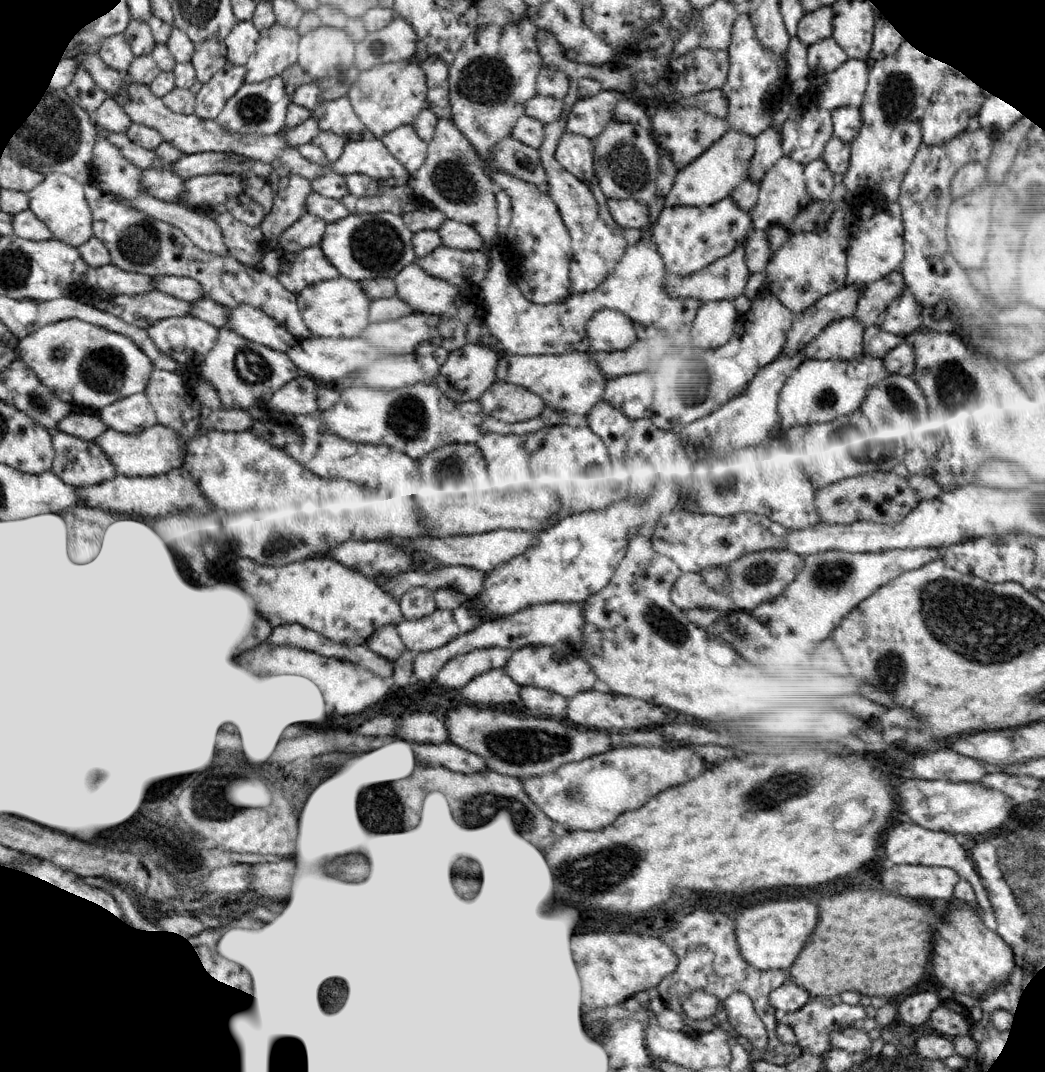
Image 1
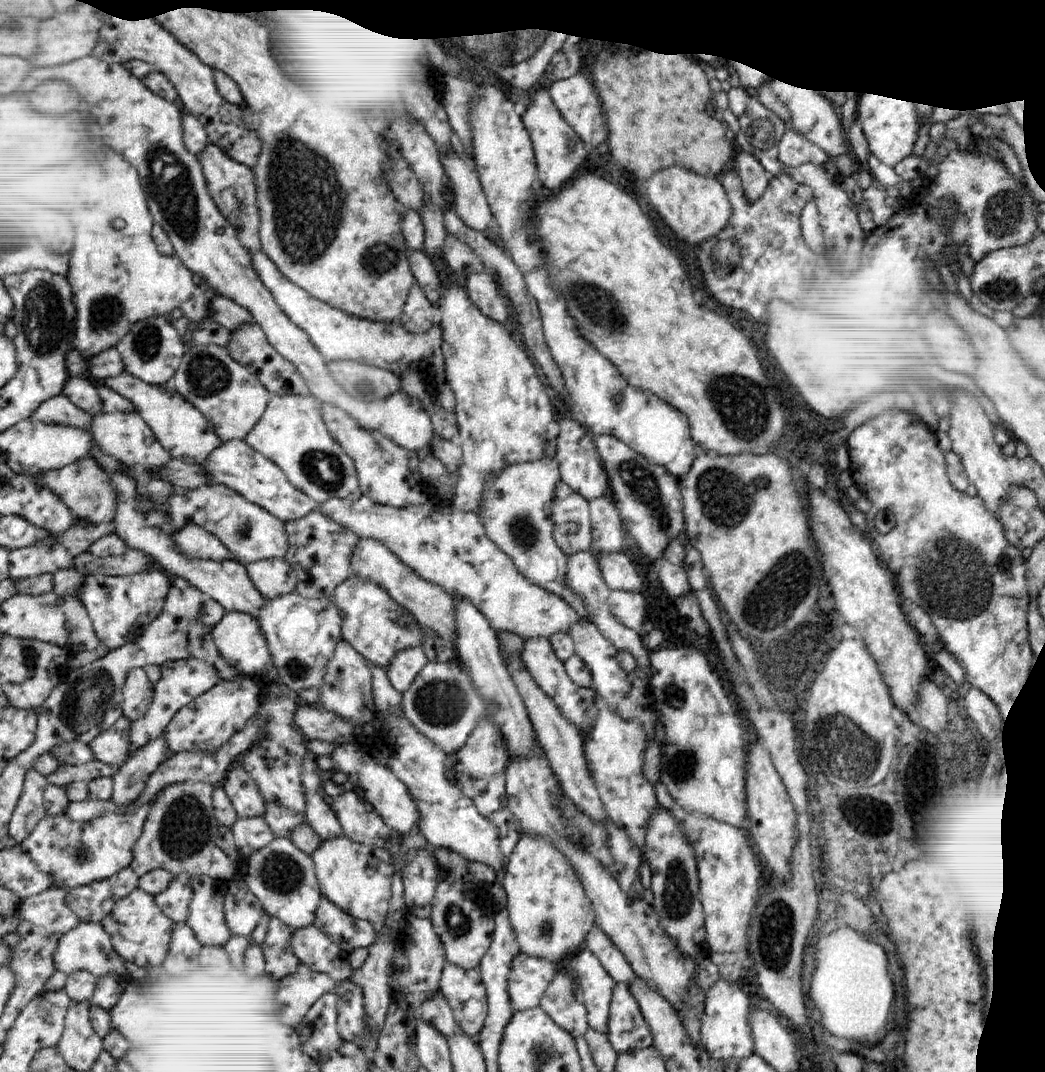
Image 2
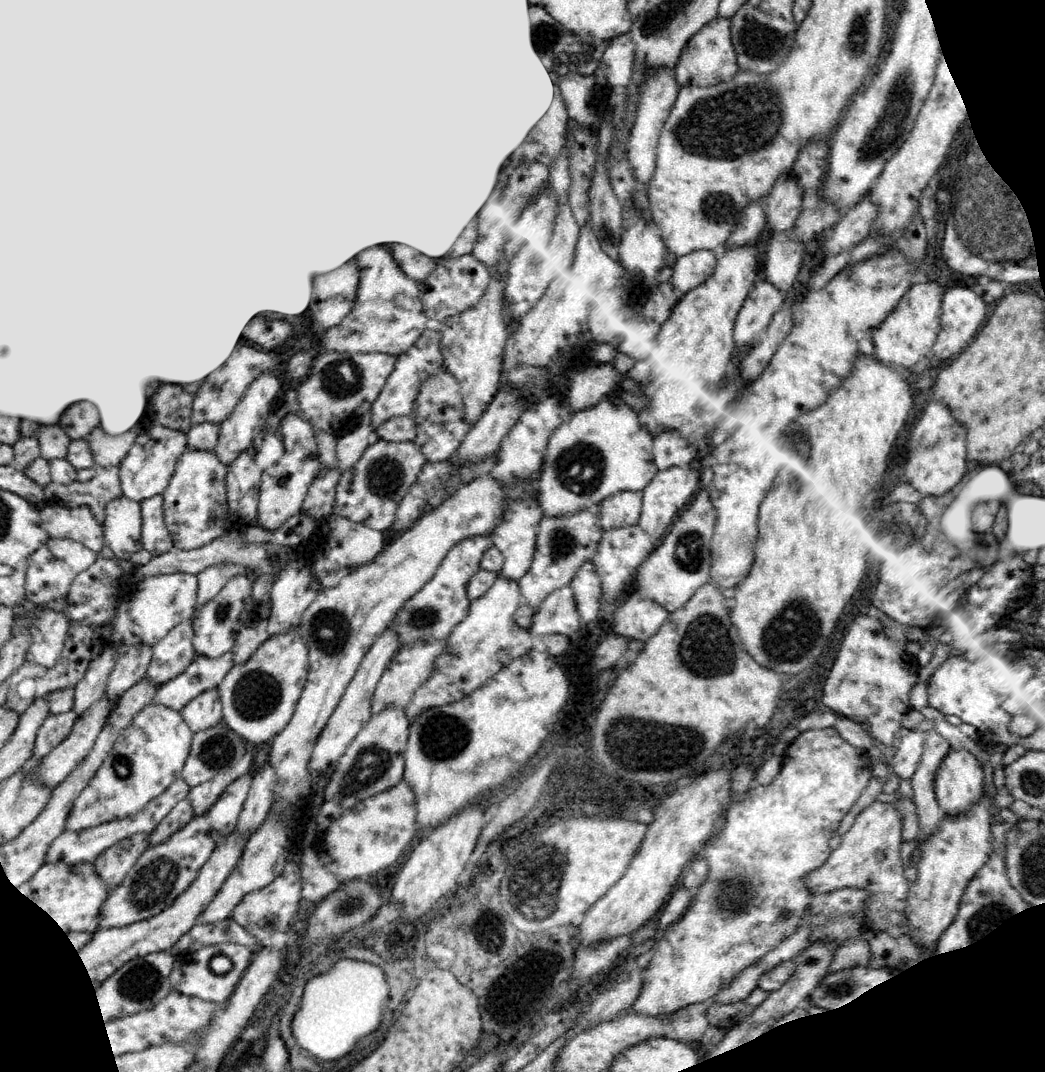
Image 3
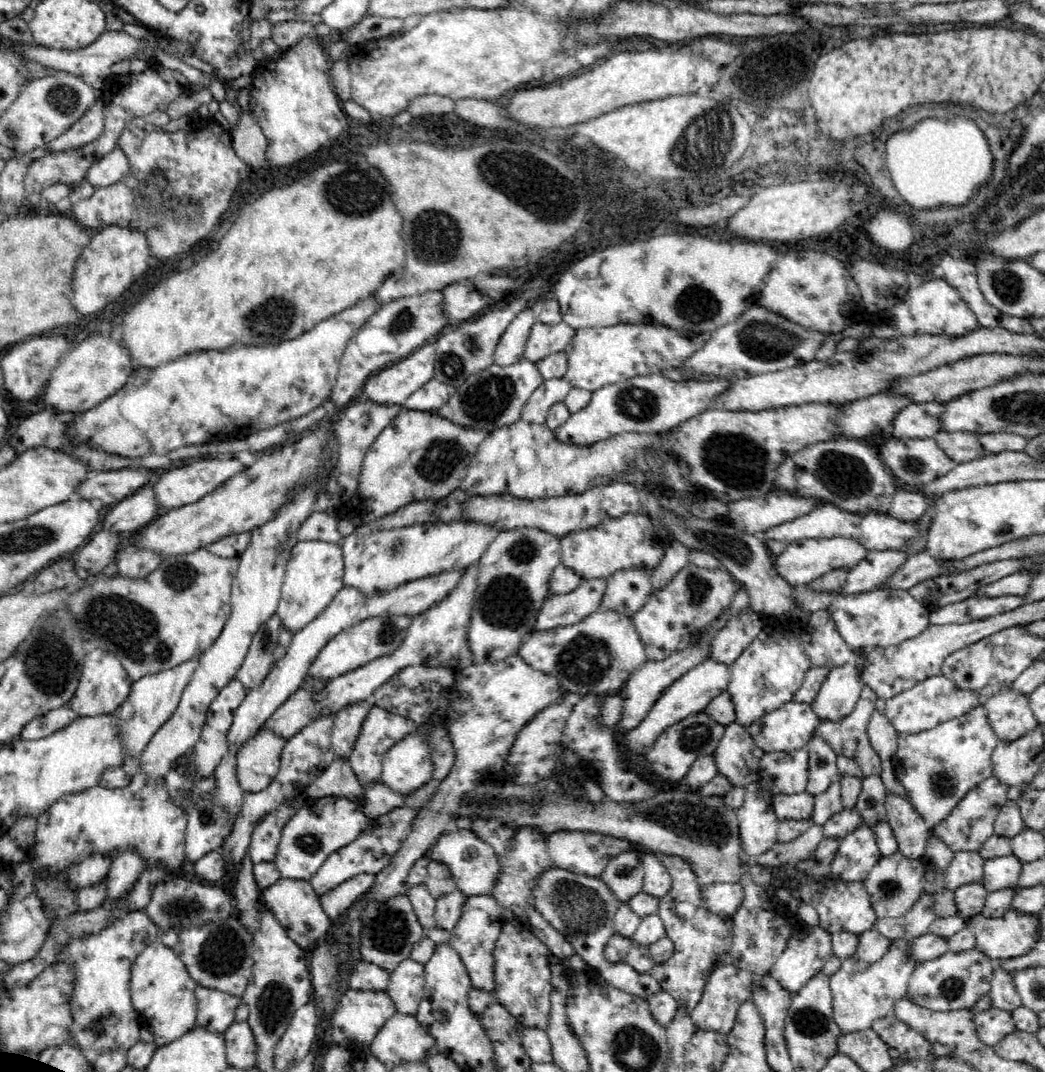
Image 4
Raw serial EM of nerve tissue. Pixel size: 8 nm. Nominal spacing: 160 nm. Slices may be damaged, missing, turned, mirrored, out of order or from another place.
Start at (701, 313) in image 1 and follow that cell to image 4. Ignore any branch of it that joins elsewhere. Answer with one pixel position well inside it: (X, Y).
(407, 766)

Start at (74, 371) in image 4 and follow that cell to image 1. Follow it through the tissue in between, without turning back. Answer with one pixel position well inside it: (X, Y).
(908, 845)

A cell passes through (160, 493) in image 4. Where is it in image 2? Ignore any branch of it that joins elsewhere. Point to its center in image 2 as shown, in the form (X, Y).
(481, 288)

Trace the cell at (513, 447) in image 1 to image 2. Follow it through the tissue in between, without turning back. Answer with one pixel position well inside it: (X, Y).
(402, 671)

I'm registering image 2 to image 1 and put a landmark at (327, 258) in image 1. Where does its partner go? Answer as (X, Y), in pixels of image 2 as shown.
(314, 916)

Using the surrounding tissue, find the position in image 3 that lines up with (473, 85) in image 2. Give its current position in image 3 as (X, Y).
(923, 213)

